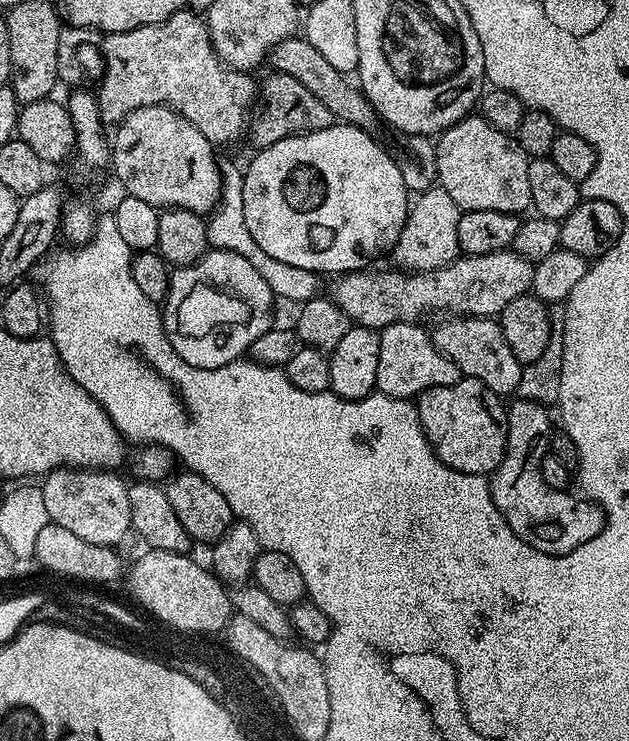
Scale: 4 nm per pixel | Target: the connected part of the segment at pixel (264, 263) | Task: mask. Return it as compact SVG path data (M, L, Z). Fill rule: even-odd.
M221 159L220 165L220 202L216 205L207 221L207 242L211 249L226 249L236 254L242 255L246 262L265 279L266 284L270 287L272 294L277 298L284 298L301 304L308 300L313 300L319 295L321 280L315 272L304 270L301 267L287 265L286 262L278 261L270 254L266 254L262 246L250 235L247 229L245 216L245 202L242 197L244 189L244 174L241 165L236 165L232 160Z

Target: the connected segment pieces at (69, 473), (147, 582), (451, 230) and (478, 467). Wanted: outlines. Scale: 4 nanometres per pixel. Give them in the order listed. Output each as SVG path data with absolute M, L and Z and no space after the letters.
M55 468L40 484L49 521L94 546L120 546L124 535L132 532L132 511L128 484L116 475L115 471L95 468Z
M144 550L133 564L131 561L126 572L131 599L139 597L144 606L148 605L180 628L216 628L217 625L227 628L234 615L229 589L205 565L204 569L192 558L183 552Z
M412 136L407 139L408 146L410 148L410 154L412 156L412 160L407 163L403 163L401 165L401 168L403 170L403 182L404 185L407 186L408 190L411 193L416 194L416 192L424 192L428 189L431 188L433 184L433 188L429 190L429 192L424 192L421 194L420 197L417 198L415 197L414 203L409 207L408 210L408 217L406 218L406 222L404 223L404 229L402 230L402 234L398 238L398 242L394 245L392 248L392 251L390 253L390 259L393 260L395 267L397 269L403 270L409 274L413 272L429 272L431 268L441 268L442 266L446 266L447 264L451 264L453 260L457 259L461 255L460 251L460 243L458 242L458 222L460 221L460 208L459 206L454 202L454 198L450 198L450 194L446 194L446 190L442 187L439 186L434 186L435 182L437 181L436 179L436 174L437 174L437 162L436 162L436 148L435 148L435 143L427 136Z
M464 376L456 384L426 389L420 393L415 406L426 438L446 466L483 477L496 471L508 446L508 410L494 390Z

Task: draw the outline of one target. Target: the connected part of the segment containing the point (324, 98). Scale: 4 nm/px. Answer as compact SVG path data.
M294 34L289 40L278 42L278 46L272 48L270 64L273 64L271 67L275 71L290 74L290 78L298 78L298 82L302 82L302 86L306 86L306 90L310 90L310 94L314 94L318 102L326 105L326 110L330 110L332 117L339 123L353 124L364 132L377 131L378 117L371 102L353 81L352 84L348 81L351 79L345 73L330 66L329 60L325 59L321 51L316 50L305 38Z

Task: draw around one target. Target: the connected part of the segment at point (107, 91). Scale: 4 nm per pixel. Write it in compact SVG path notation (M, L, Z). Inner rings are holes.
M181 10L166 18L166 22L158 22L154 26L138 26L125 32L109 32L103 40L104 75L98 84L98 99L105 125L119 124L142 106L164 104L182 114L182 118L190 121L214 146L228 144L238 139L243 132L245 135L258 96L258 84L251 80L253 77L249 73L227 67L221 62L210 42L207 23L197 13Z

